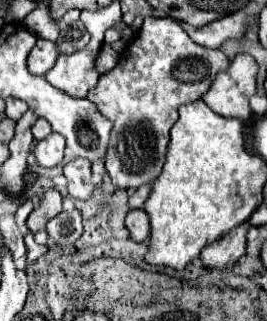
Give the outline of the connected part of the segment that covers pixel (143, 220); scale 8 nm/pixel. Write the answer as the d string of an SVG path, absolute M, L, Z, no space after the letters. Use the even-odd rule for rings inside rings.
M130 210L126 216L126 228L130 230L130 238L136 242L146 242L150 238L150 218L146 210Z

